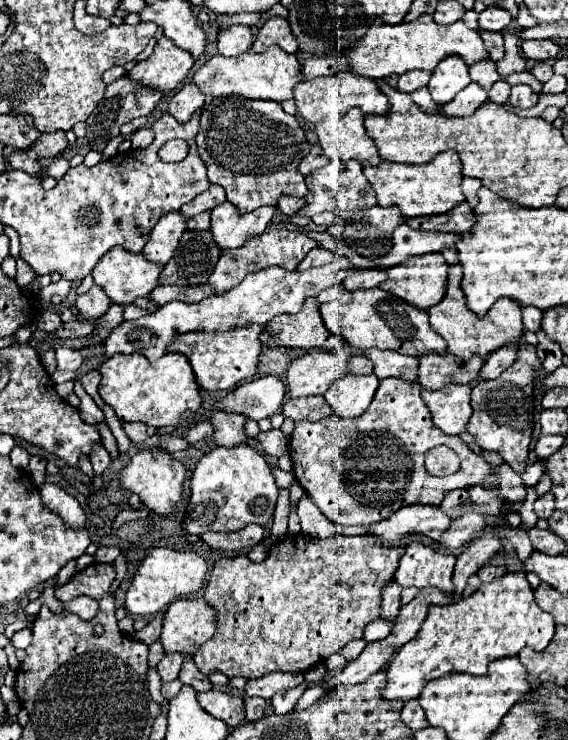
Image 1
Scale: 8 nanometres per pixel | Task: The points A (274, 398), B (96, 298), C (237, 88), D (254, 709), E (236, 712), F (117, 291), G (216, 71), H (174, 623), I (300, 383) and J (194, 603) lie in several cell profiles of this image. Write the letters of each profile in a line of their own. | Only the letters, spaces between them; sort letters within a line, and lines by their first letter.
A
B
C G
D
E
F
H J
I

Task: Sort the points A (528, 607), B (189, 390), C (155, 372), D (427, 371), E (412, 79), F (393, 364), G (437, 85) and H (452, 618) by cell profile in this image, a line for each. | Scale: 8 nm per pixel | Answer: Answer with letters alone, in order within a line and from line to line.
A H
B C
D
E
F
G

